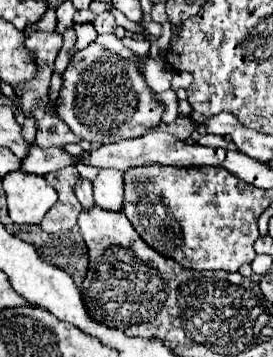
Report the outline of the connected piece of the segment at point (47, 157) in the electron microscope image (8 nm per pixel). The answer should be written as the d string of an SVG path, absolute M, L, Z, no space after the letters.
M31 146L27 156L21 160L19 170L33 172L33 174L47 174L47 172L55 172L71 162L73 162L73 158L63 148Z

